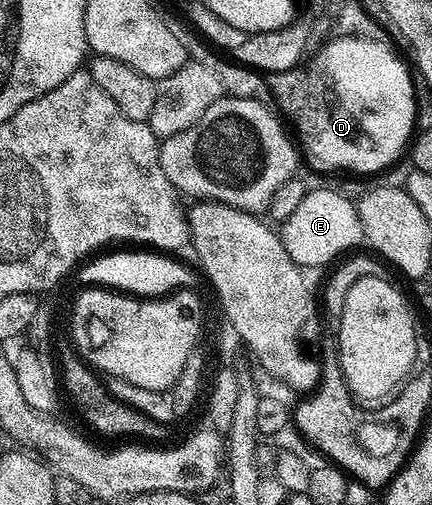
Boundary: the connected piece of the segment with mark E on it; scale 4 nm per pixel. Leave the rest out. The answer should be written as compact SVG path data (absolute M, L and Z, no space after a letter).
M313 187L309 190L306 198L302 198L302 203L295 208L294 214L282 221L278 235L284 244L286 254L290 254L293 262L301 268L315 270L320 268L319 264L331 265L339 252L344 252L364 240L357 205L335 187Z

